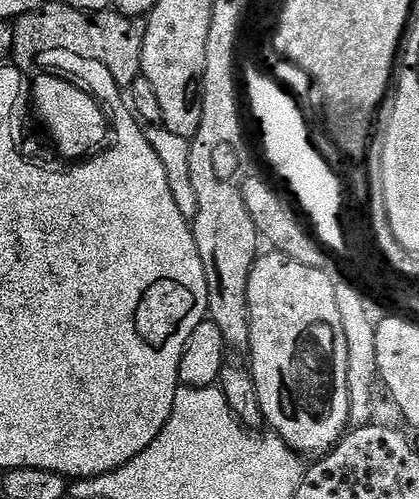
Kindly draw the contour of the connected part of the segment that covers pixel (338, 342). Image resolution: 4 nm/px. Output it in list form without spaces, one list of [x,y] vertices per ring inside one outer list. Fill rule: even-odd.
[[[263,253],[254,263],[248,280],[248,365],[256,380],[265,425],[299,455],[322,456],[338,445],[350,426],[348,340],[344,336],[344,324],[340,324],[340,308],[336,308],[338,288],[325,269],[300,264],[299,260],[281,253],[269,253]]]

